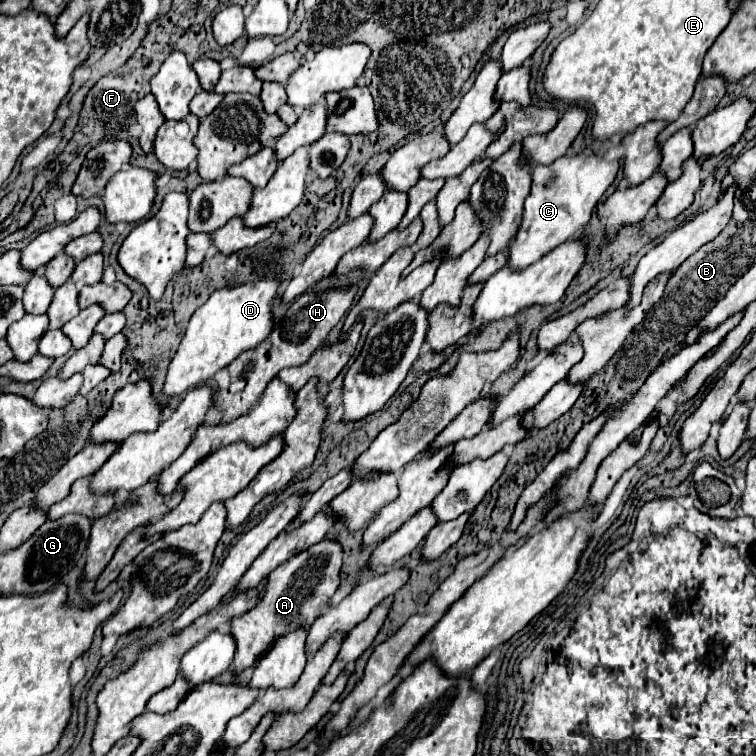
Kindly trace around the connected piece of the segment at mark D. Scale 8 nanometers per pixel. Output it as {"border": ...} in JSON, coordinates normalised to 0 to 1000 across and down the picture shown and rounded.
{"border":[[[362,365],[357,370],[336,370],[323,373],[310,381],[286,384],[251,421],[246,442],[238,452],[238,460],[225,481],[217,521],[230,524],[241,521],[262,508],[270,508],[280,500],[291,487],[302,484],[315,468],[328,460],[339,460],[362,434],[360,397],[368,389],[370,368]]]}

